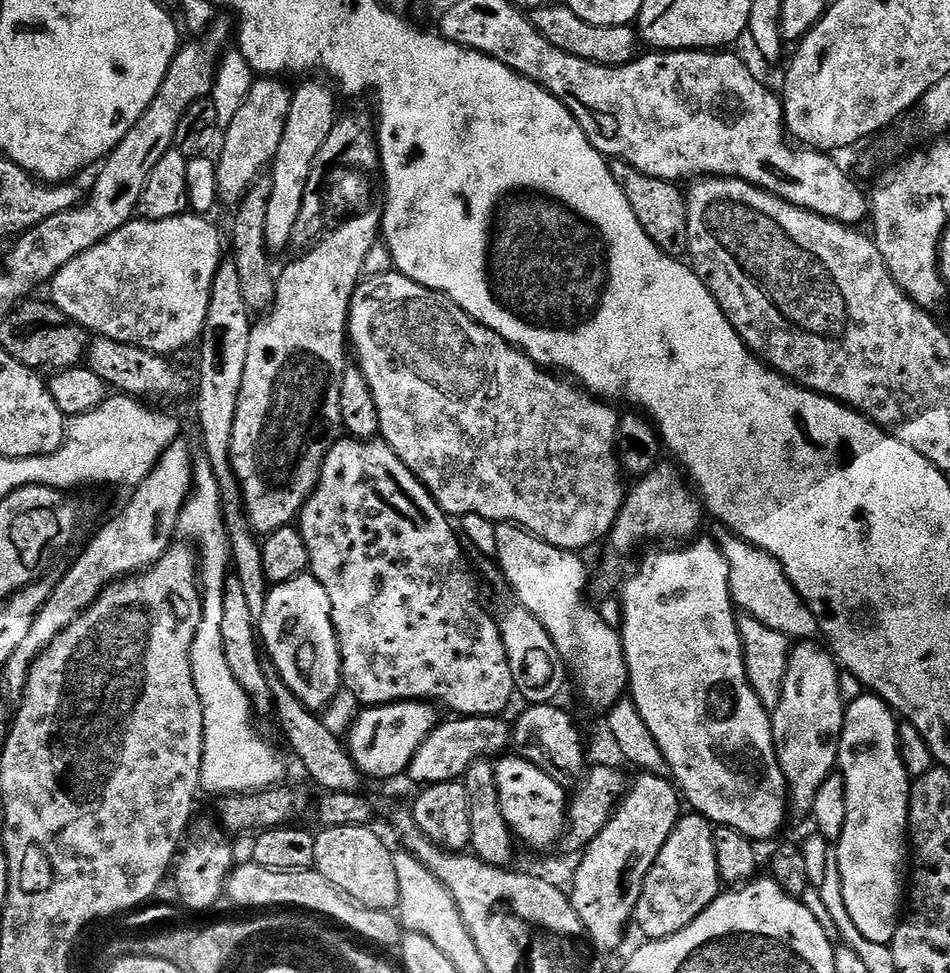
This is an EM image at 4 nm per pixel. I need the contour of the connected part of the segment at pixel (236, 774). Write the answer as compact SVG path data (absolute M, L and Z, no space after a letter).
M200 458L194 464L194 491L184 501L184 509L180 512L178 525L179 535L188 540L196 540L195 551L198 553L198 588L202 593L199 601L200 624L196 627L194 642L190 650L190 666L194 674L194 686L198 690L199 701L203 712L203 760L200 784L203 789L217 788L221 795L243 795L267 791L277 787L285 780L286 770L283 760L277 752L258 734L252 720L254 713L252 703L245 691L238 685L226 661L226 650L222 650L222 598L224 583L230 578L232 561L231 546L228 543L226 522L220 505L218 484L215 482L214 470L210 462Z

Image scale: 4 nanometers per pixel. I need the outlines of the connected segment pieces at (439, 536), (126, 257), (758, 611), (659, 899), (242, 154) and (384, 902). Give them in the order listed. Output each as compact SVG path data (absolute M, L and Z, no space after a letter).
M383 438L375 440L337 439L328 449L326 458L320 467L320 474L316 479L316 488L309 494L308 500L300 510L298 529L308 551L310 575L320 583L322 590L326 590L326 598L330 598L332 625L340 643L340 675L343 687L353 692L357 701L364 706L397 704L399 700L422 700L435 702L437 705L445 704L446 707L456 711L453 713L457 717L499 717L504 714L500 712L507 710L508 703L517 695L517 690L510 670L510 662L507 661L503 634L500 633L497 617L492 617L476 601L477 577L470 567L470 561L461 547L457 533L452 533L453 521L436 505L434 498L426 490L426 486L401 462L398 454L390 450L390 446Z
M185 214L165 220L141 220L139 218L129 220L126 226L122 226L114 234L110 234L105 240L98 242L98 246L78 254L78 258L66 262L66 266L62 266L58 270L58 274L52 277L50 281L50 289L52 288L51 303L56 305L56 309L67 320L72 321L73 324L84 329L85 333L91 334L93 337L105 336L114 342L126 342L130 346L138 346L142 350L154 352L157 356L165 358L171 357L173 355L171 352L180 352L183 348L190 347L192 343L193 347L201 339L203 324L207 316L208 299L211 296L211 286L216 271L220 268L222 257L225 255L226 244L225 241L224 244L220 241L220 232L210 221L192 215Z
M724 534L718 540L726 558L726 566L730 568L730 594L733 605L743 615L758 618L762 626L770 626L770 630L778 630L796 642L803 642L815 637L818 632L816 615L808 608L808 602L798 594L798 590L788 580L788 576L780 569L780 563L772 556L745 543L731 534Z
M681 815L670 838L666 838L666 846L662 846L662 854L658 854L654 866L650 866L650 874L646 874L642 898L638 898L634 917L635 927L640 927L645 941L678 934L678 930L690 926L690 922L694 922L694 918L698 918L706 906L713 904L722 891L714 825L705 816L691 815Z
M280 78L253 79L252 89L246 98L246 102L242 102L242 106L238 106L238 114L234 114L232 121L223 129L222 143L218 148L220 157L216 160L216 192L220 195L220 200L224 204L238 205L250 190L252 184L261 179L263 172L260 171L263 168L265 171L276 159L278 146L282 146L282 134L286 130L286 118L290 114L293 94L293 89L287 88L282 81L283 79Z
M342 825L324 828L315 833L314 868L333 884L348 892L350 898L366 908L392 910L400 903L398 870L394 870L393 849L380 841L372 828L362 825Z

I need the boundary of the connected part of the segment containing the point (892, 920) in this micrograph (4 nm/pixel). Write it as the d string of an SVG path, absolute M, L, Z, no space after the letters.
M863 694L844 709L844 729L840 735L838 772L846 786L846 826L836 844L841 868L841 895L854 926L871 943L891 945L906 904L906 869L910 864L908 811L912 780L900 757L900 729L897 713L875 694Z

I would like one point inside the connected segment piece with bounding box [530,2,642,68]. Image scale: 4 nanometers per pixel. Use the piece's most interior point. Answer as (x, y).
(612, 46)

